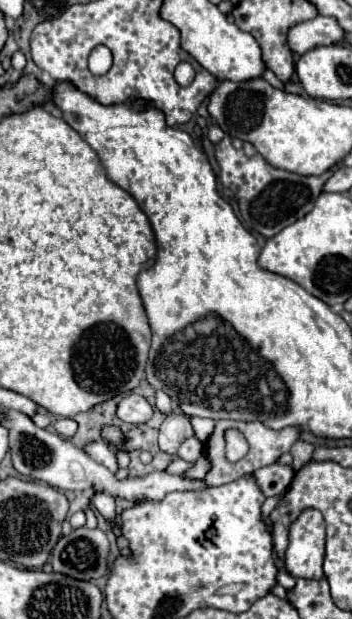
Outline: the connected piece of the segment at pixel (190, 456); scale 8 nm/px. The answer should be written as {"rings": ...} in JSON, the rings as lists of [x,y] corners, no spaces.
{"rings":[[[195,437],[183,441],[183,445],[179,447],[179,457],[187,459],[187,461],[197,461],[199,453],[201,453],[201,441],[197,441]]]}

